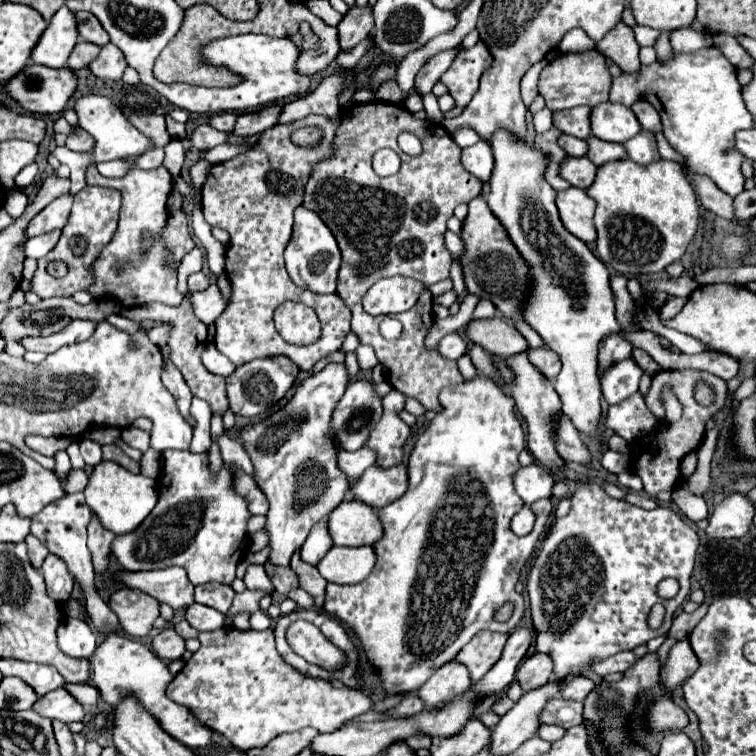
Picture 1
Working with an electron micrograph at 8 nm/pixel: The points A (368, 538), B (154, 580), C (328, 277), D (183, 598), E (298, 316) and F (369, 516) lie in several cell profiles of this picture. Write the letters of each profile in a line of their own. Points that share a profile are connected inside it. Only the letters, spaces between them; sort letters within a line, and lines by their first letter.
A F
B D
C
E

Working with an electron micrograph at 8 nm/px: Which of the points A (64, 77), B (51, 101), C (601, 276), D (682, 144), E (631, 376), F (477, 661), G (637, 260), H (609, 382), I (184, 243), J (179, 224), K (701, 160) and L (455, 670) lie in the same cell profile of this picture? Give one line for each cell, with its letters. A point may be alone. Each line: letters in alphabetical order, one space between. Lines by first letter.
A B
C
D K
E H
F
G
I J
L

